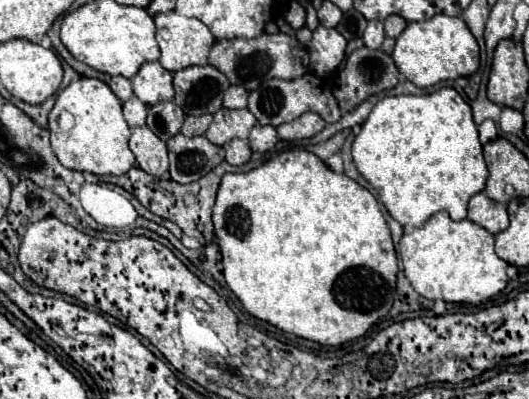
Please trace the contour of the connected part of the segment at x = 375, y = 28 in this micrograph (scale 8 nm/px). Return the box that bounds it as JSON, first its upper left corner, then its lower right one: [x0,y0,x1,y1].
[363,21,385,49]

